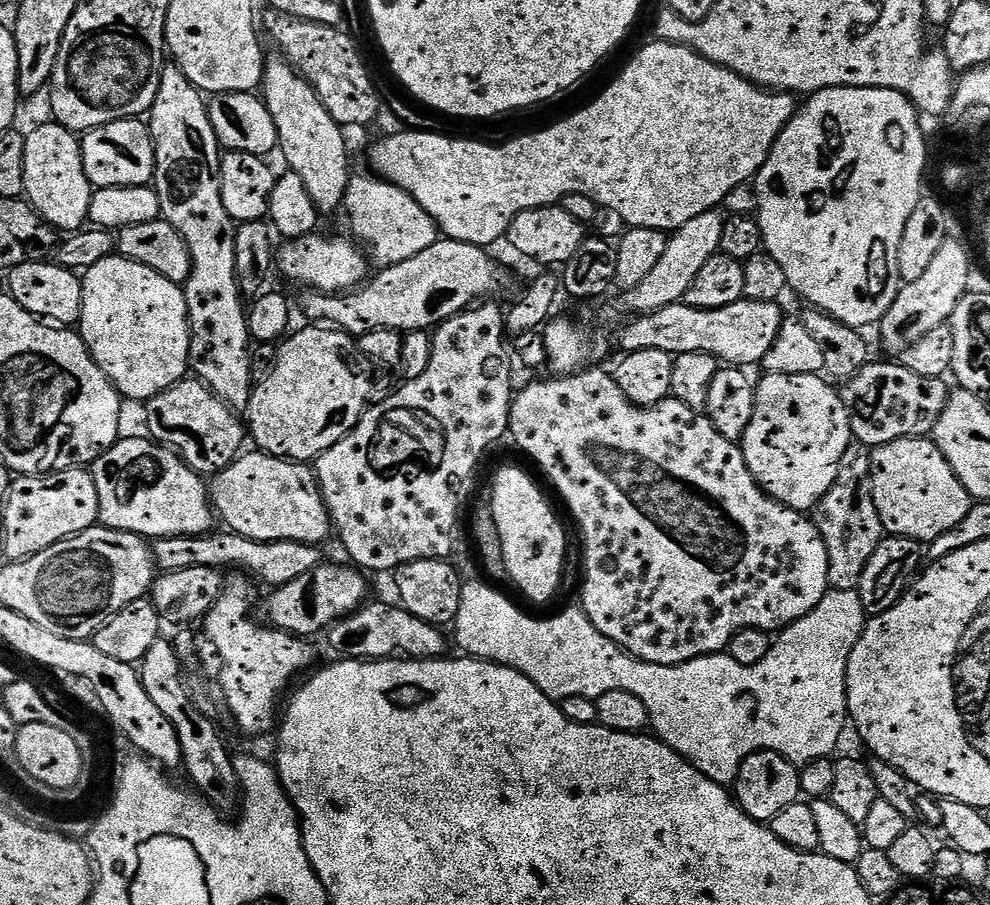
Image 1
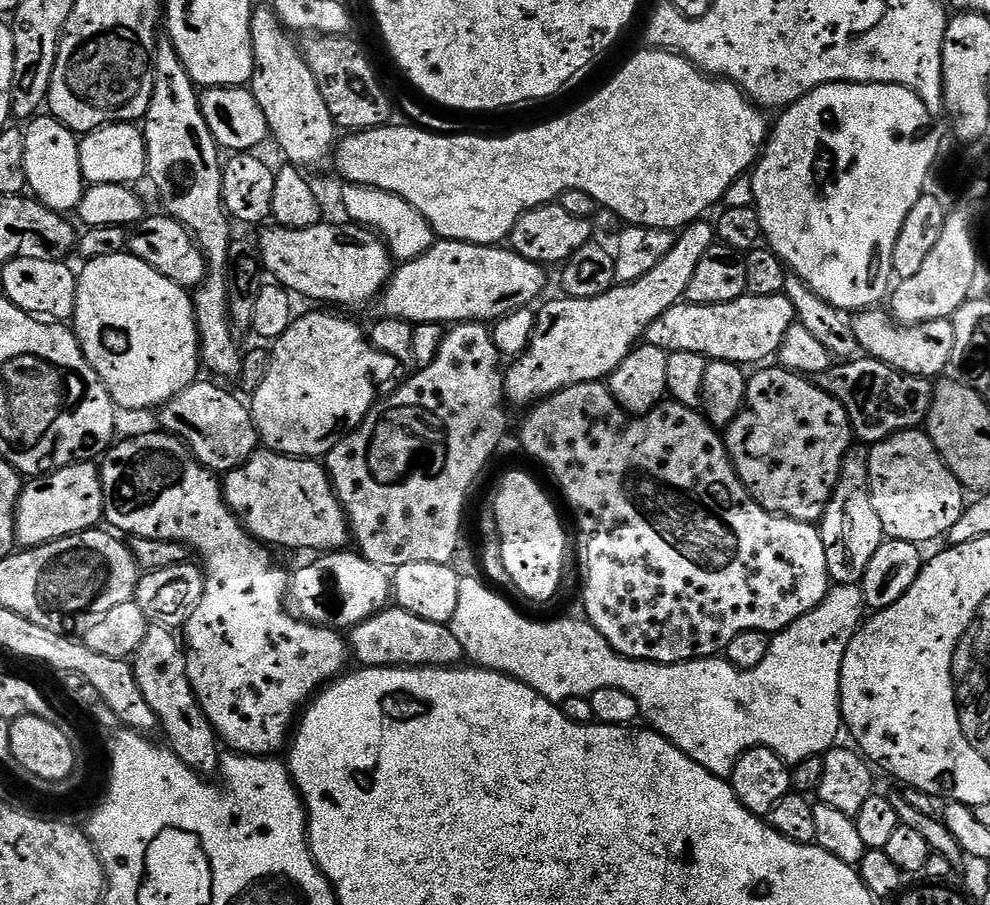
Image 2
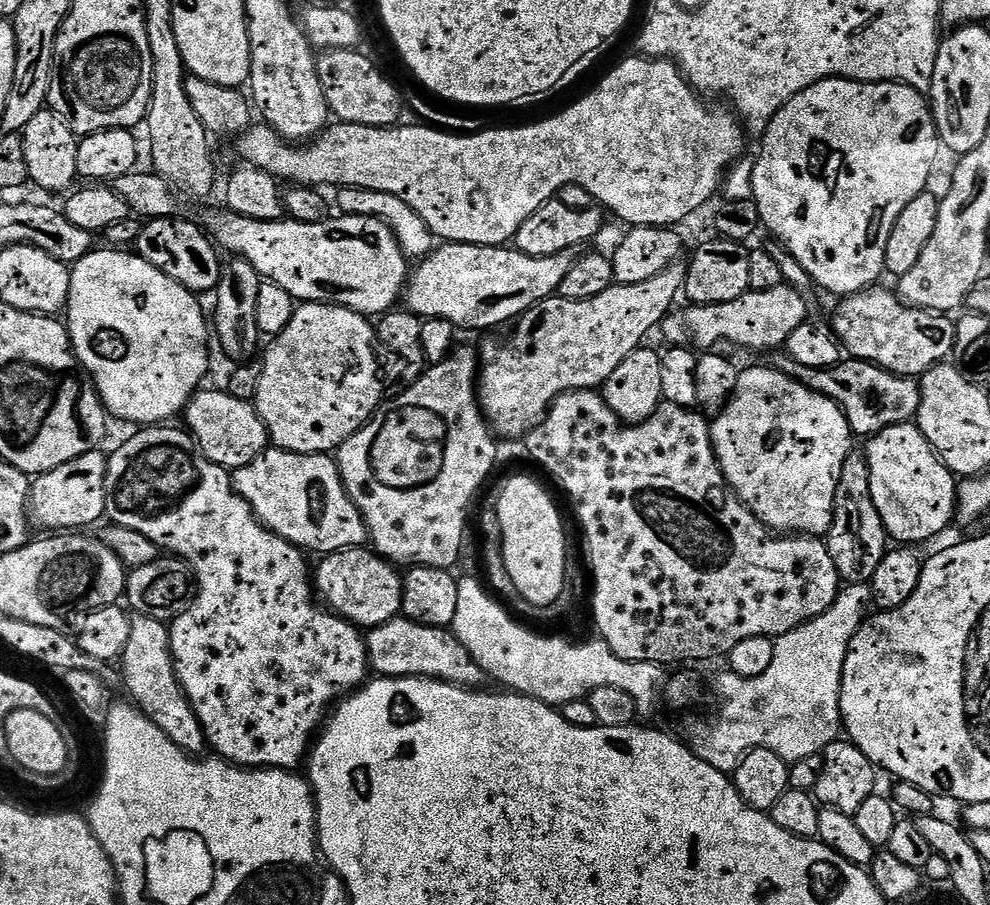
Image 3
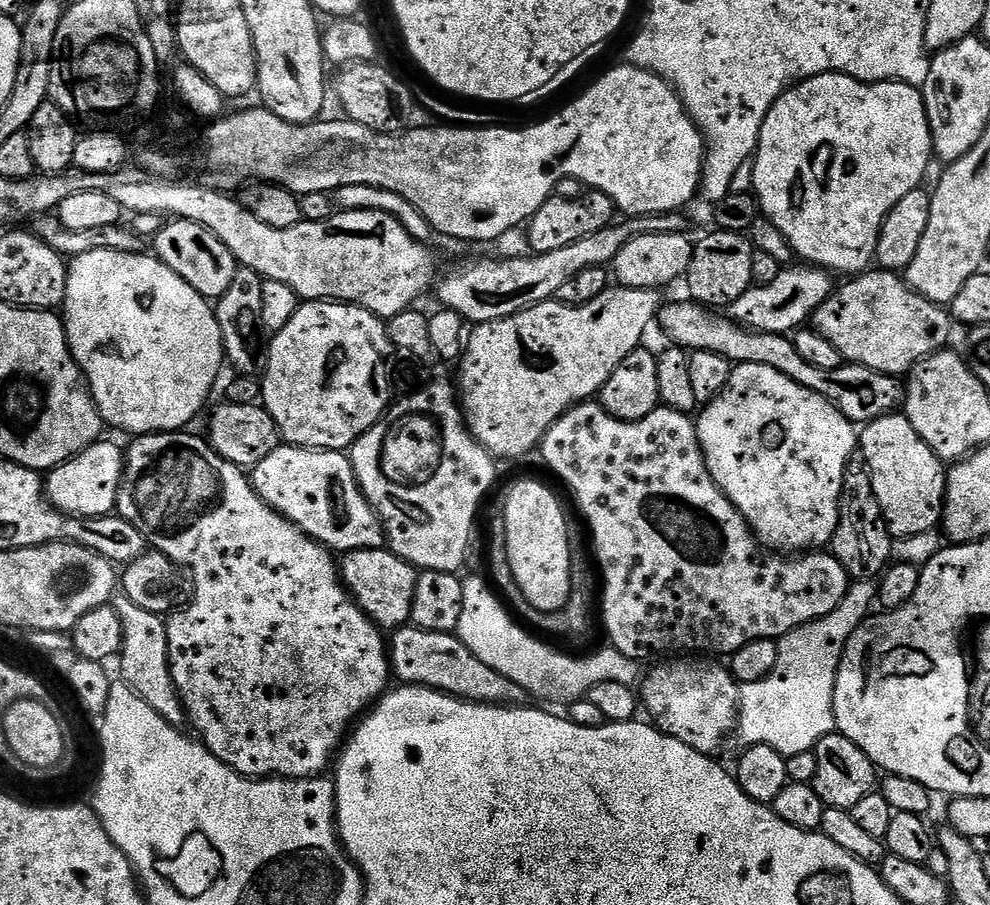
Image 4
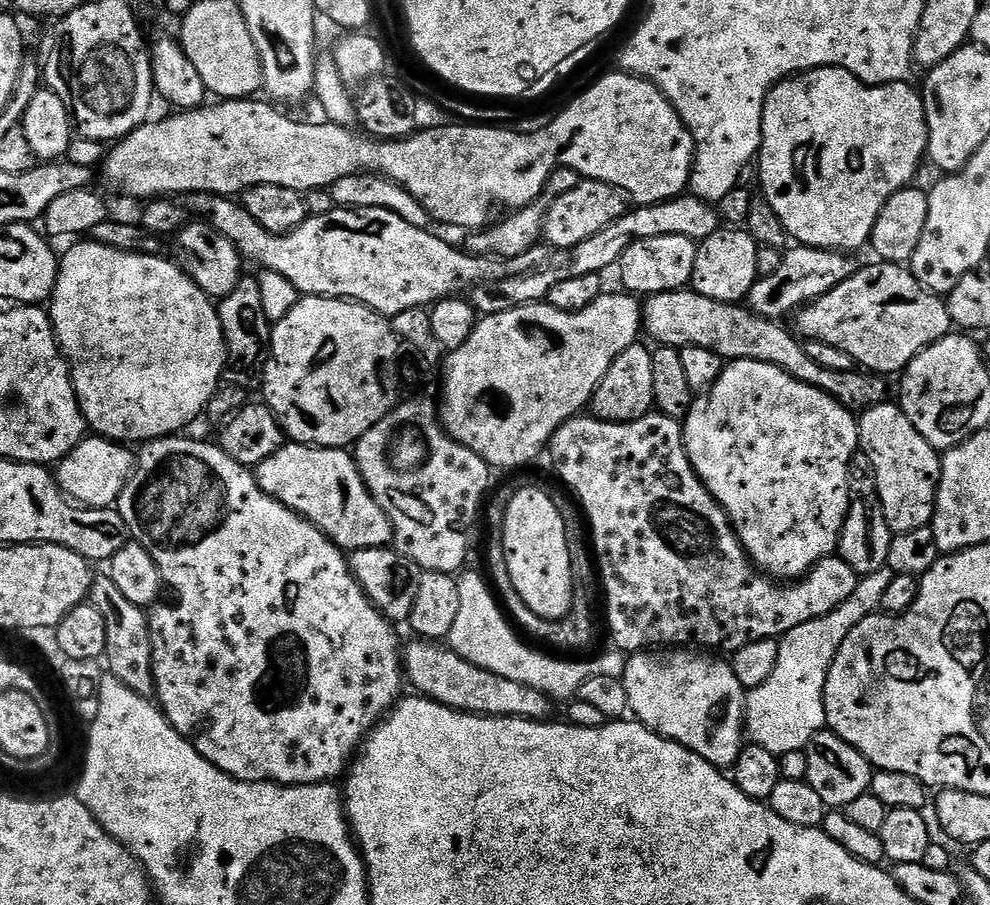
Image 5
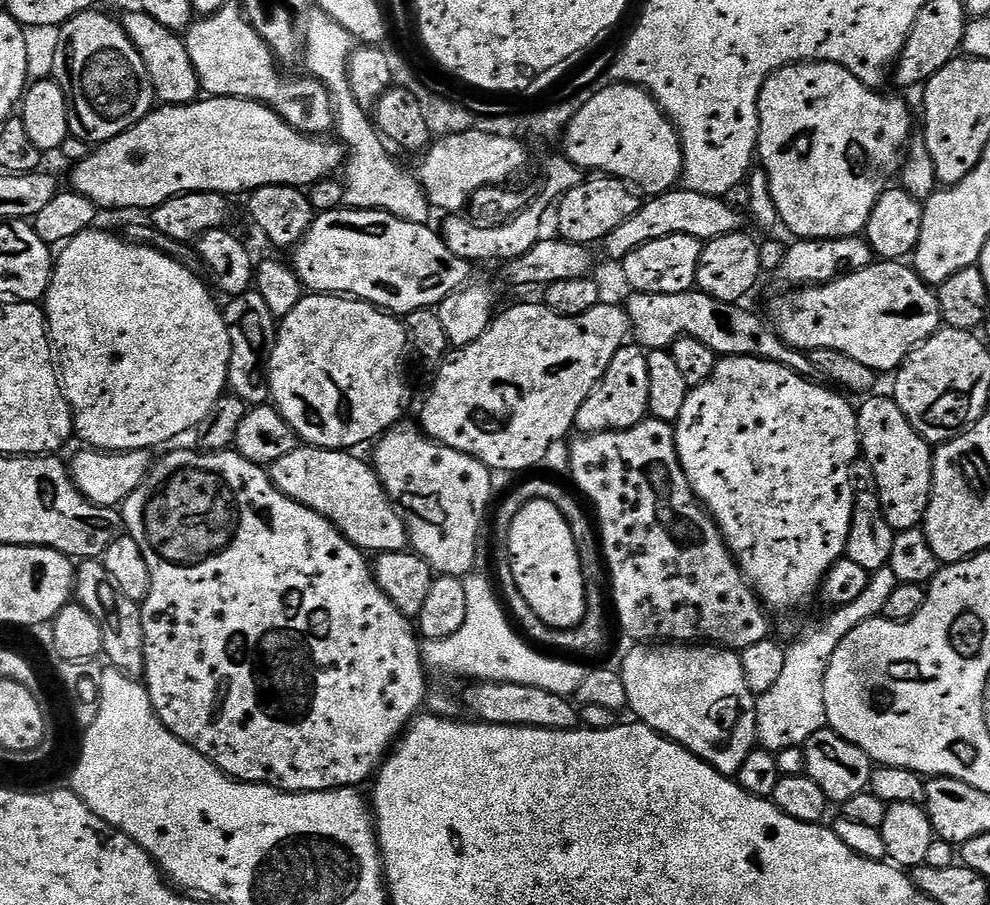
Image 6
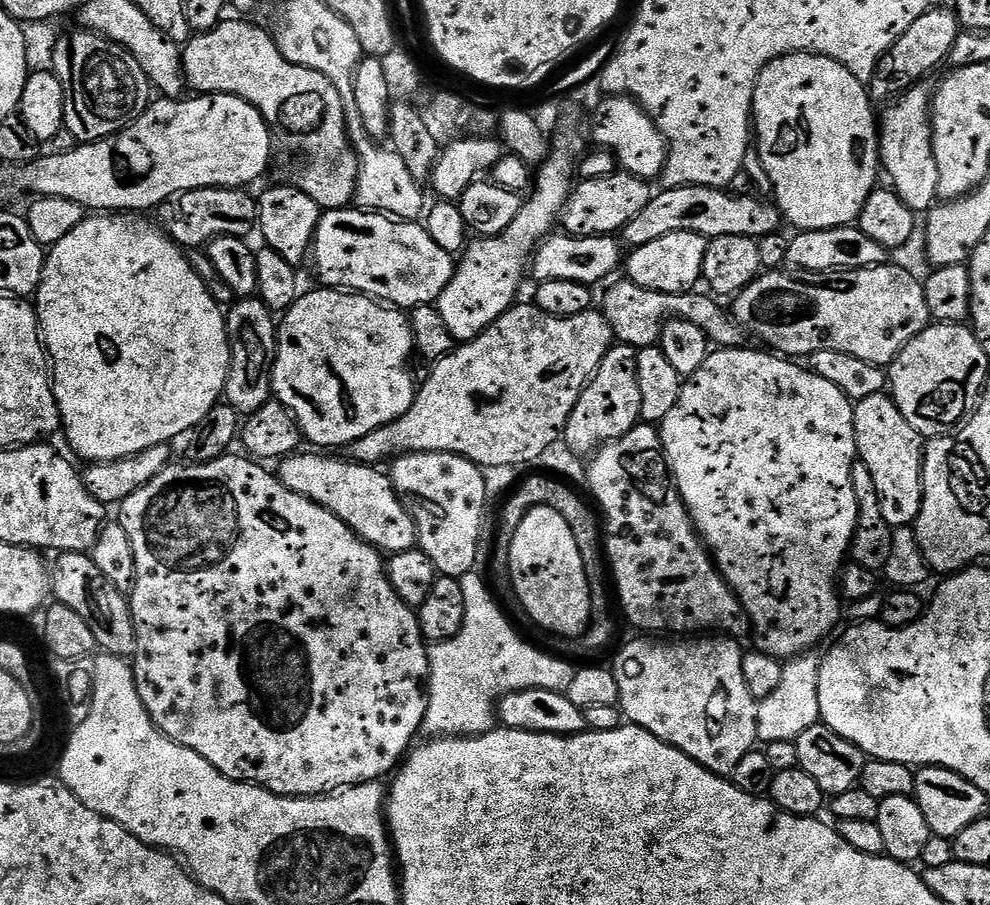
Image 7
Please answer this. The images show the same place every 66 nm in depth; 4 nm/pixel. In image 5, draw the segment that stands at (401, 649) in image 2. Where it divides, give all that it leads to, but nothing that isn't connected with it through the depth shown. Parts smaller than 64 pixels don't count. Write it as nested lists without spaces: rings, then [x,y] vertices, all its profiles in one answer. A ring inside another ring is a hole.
[[[412,638],[402,648],[402,667],[409,685],[412,684],[419,695],[437,700],[448,708],[459,712],[469,712],[475,716],[513,716],[516,720],[547,721],[554,707],[552,697],[534,686],[514,682],[502,674],[482,670],[474,662],[466,662],[457,652],[440,642]]]

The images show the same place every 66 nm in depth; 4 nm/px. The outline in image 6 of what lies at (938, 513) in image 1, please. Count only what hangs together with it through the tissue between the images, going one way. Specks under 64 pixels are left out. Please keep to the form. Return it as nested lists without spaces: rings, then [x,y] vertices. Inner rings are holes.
[[[891,395],[867,397],[856,413],[860,431],[862,459],[872,471],[874,487],[880,498],[882,514],[892,531],[900,533],[923,525],[924,515],[932,497],[933,445],[914,430]]]

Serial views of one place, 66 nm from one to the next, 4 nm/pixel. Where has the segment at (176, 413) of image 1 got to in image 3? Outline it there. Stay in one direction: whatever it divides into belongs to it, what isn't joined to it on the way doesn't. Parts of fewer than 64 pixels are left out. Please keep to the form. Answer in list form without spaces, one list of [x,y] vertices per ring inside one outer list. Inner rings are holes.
[[[226,390],[197,392],[184,409],[182,420],[185,420],[183,423],[202,455],[210,458],[210,462],[229,470],[250,466],[254,458],[267,452],[270,447],[268,428],[262,422],[255,403],[234,398]]]

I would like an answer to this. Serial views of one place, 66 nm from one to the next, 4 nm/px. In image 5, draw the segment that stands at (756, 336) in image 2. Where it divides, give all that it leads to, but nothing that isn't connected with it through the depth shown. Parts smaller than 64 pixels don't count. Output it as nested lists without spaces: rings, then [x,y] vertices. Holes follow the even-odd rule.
[[[789,247],[782,255],[782,266],[778,266],[774,274],[761,276],[756,281],[748,295],[747,307],[767,320],[783,321],[784,316],[791,317],[805,304],[830,294],[834,286],[842,286],[842,282],[846,282],[855,272],[859,272],[862,264],[861,261],[856,261],[856,258],[855,255],[832,252],[828,248]]]

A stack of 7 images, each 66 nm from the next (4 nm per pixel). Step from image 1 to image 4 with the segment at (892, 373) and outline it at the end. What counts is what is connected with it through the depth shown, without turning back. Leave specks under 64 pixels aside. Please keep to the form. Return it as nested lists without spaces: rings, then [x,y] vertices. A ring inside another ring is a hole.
[[[665,303],[658,317],[658,328],[672,339],[669,341],[677,348],[692,352],[710,350],[714,354],[722,354],[732,361],[733,365],[770,366],[770,370],[778,370],[778,374],[786,374],[786,378],[798,382],[798,386],[806,386],[822,394],[846,419],[857,426],[866,425],[871,420],[883,416],[891,416],[903,409],[906,388],[901,377],[847,362],[834,370],[822,370],[822,366],[810,366],[810,362],[804,361],[798,354],[795,339],[787,335],[779,336],[769,332],[756,332],[753,328],[744,328],[719,311],[703,304],[687,303]]]

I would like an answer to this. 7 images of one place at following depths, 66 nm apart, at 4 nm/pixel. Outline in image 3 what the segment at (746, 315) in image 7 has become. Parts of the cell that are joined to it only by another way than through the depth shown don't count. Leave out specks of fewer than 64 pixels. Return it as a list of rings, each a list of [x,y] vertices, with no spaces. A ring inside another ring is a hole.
[[[873,286],[865,292],[856,292],[843,297],[832,316],[831,331],[840,341],[843,351],[849,357],[865,360],[867,364],[876,364],[899,376],[919,378],[936,364],[943,364],[953,355],[956,346],[957,321],[951,315],[928,312],[924,308],[911,308],[904,303],[895,291],[885,286]]]

